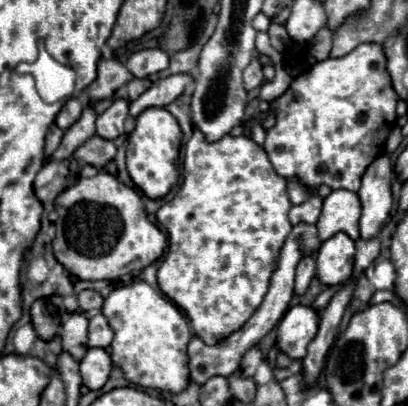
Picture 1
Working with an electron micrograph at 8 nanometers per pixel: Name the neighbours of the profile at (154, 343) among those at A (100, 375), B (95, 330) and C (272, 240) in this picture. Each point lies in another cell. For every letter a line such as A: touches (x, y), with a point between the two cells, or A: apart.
A: touches (112, 362)
B: touches (109, 326)
C: touches (179, 308)

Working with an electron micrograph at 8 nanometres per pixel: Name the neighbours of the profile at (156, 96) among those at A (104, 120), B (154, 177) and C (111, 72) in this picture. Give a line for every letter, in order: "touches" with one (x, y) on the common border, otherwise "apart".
A: touches (128, 110)
B: touches (147, 108)
C: apart

